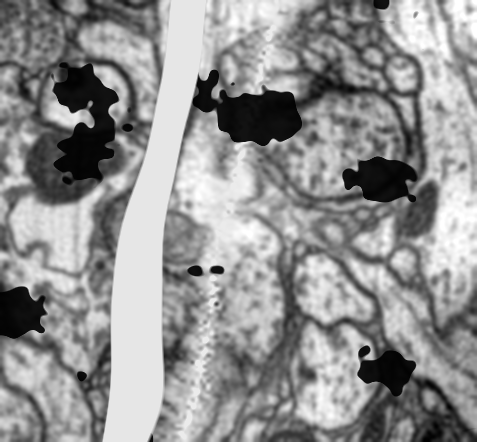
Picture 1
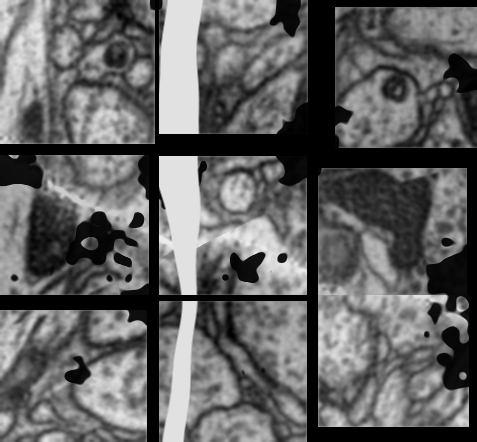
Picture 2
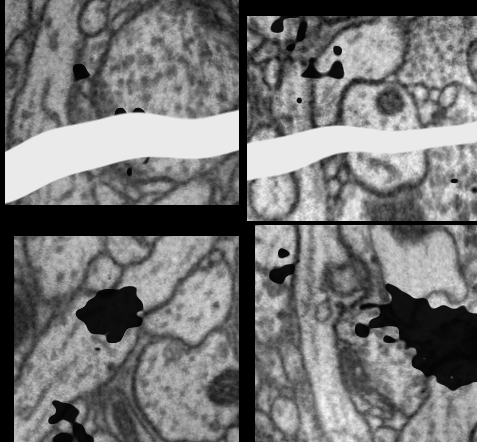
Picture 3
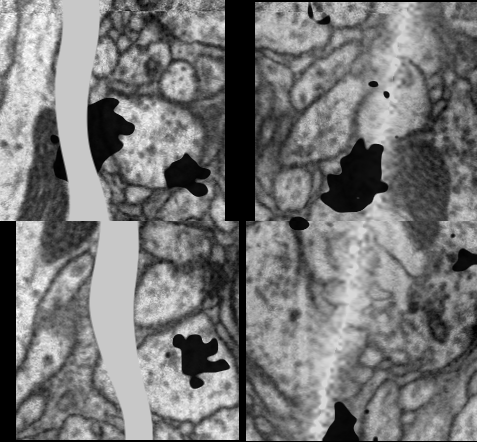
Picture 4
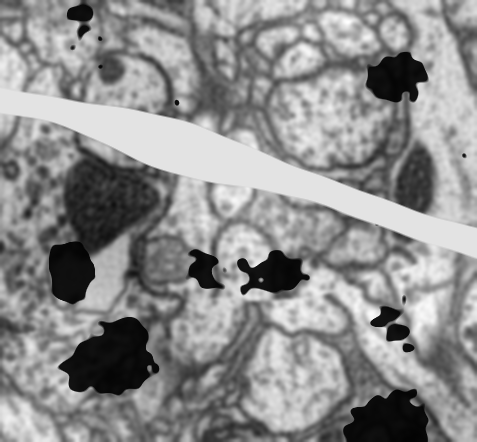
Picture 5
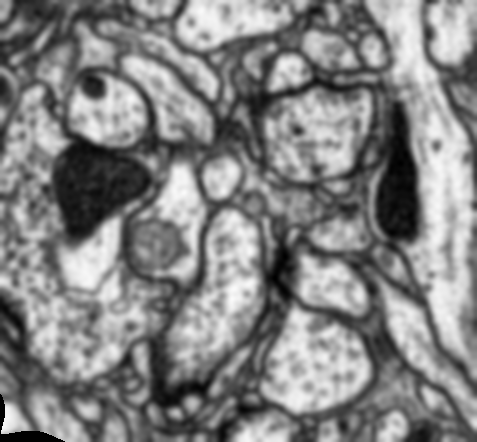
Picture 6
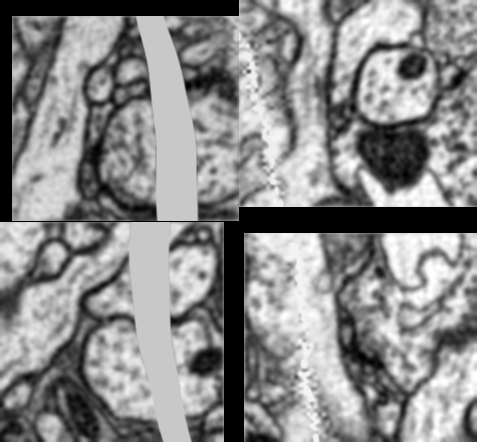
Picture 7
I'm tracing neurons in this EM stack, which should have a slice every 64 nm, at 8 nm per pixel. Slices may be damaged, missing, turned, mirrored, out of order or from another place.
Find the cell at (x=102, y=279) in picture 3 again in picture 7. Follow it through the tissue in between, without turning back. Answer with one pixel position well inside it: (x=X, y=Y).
(x=54, y=256)

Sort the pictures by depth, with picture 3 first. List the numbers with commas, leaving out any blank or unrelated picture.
3, 7, 1, 5, 6, 4, 2

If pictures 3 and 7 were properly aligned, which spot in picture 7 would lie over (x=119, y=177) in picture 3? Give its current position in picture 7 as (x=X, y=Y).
(x=106, y=203)

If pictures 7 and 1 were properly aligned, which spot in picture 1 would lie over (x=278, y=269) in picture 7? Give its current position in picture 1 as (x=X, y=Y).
(x=249, y=268)

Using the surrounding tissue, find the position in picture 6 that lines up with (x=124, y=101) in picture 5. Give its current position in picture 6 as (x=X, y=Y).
(x=105, y=123)

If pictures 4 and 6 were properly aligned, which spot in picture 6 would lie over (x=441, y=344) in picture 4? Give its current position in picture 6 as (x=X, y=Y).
(x=58, y=354)

